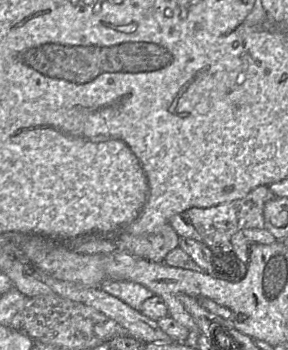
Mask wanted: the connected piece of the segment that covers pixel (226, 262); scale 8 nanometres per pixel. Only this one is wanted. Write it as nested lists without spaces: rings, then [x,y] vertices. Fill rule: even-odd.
[[[179,237],[180,247],[202,269],[214,278],[228,282],[238,282],[246,273],[246,264],[242,262],[229,239],[231,250],[226,247],[226,253],[207,247],[202,241]]]

